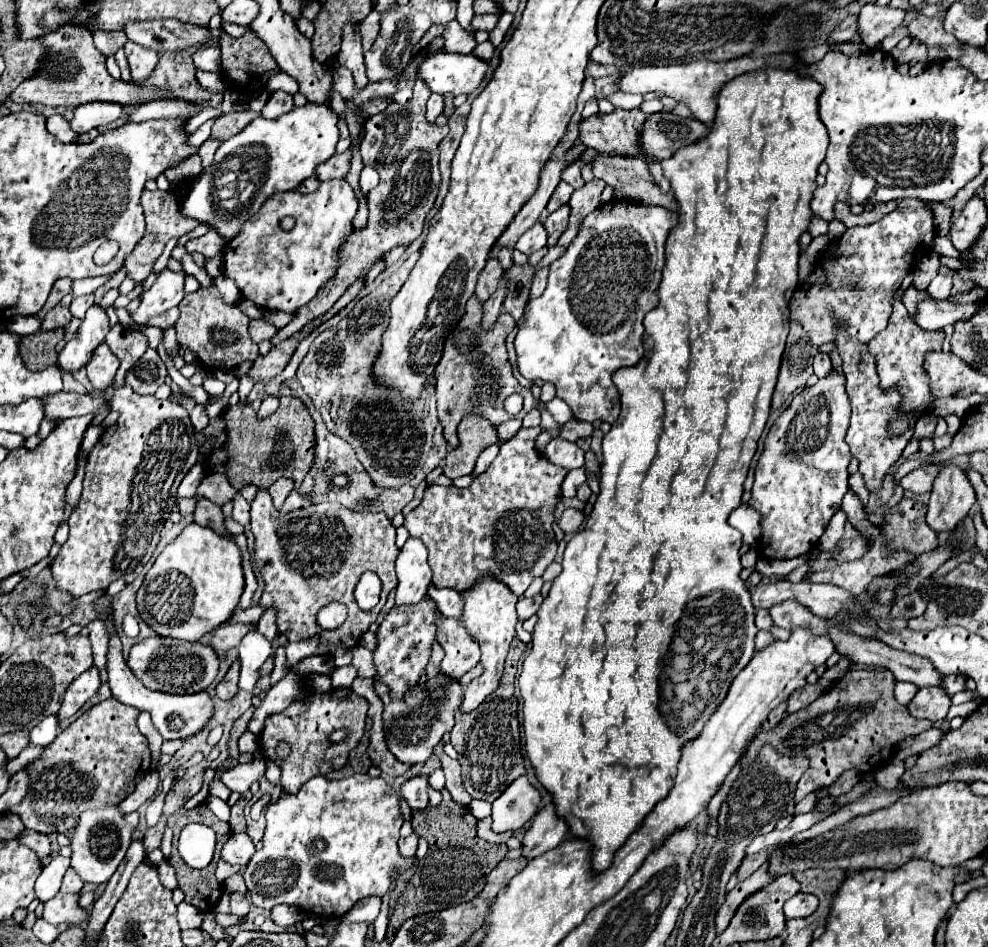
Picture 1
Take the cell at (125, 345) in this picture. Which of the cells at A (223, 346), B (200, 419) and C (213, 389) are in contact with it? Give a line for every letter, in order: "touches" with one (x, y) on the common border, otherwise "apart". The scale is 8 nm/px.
A: apart
B: apart
C: apart

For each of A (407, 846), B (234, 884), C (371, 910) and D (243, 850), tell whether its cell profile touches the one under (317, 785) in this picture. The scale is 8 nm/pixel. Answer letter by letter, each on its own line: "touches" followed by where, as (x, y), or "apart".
A: touches (400, 852)
B: touches (244, 881)
C: touches (358, 901)
D: touches (250, 860)

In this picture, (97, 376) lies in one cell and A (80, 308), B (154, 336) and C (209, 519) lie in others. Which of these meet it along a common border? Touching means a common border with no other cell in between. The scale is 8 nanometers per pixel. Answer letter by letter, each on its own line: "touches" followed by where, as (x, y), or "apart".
A: apart
B: apart
C: apart

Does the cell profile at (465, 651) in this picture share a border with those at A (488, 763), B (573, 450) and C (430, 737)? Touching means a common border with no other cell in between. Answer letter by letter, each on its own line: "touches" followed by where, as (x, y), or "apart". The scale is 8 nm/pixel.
A: apart
B: apart
C: touches (449, 676)

